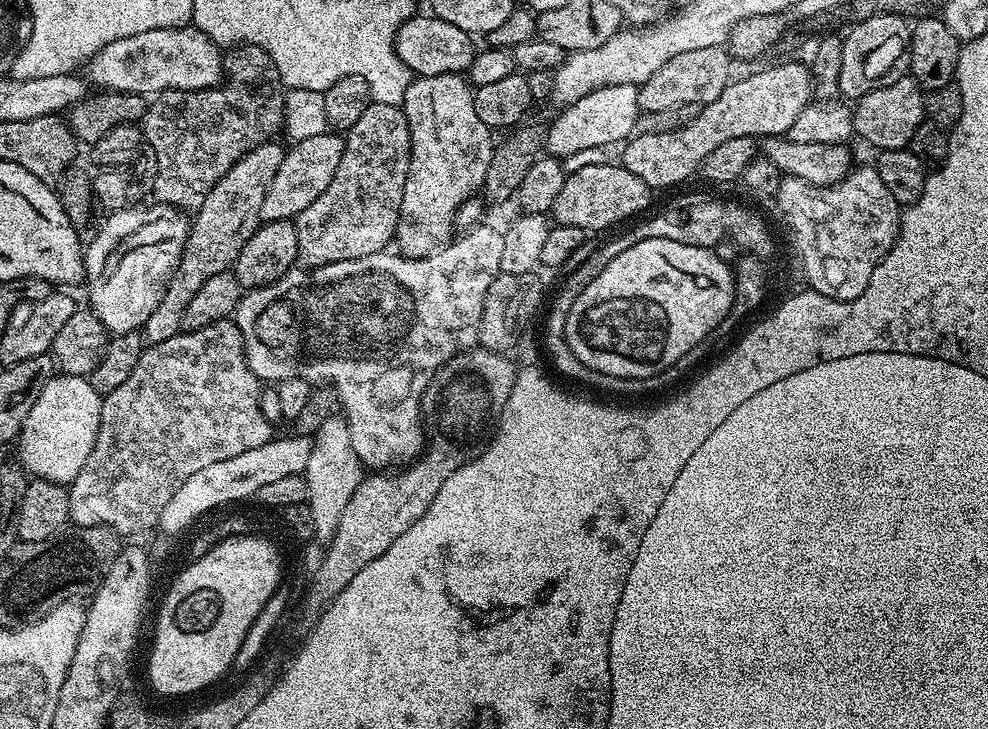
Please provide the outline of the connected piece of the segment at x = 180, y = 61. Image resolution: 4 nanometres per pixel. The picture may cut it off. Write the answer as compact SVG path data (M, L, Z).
M195 26L187 28L167 28L166 30L146 30L146 34L130 34L130 38L120 38L118 42L110 42L94 54L94 58L86 65L87 79L97 89L110 92L128 92L132 96L145 98L155 97L156 93L170 90L202 90L215 88L225 79L224 56L221 49L206 34L202 34Z

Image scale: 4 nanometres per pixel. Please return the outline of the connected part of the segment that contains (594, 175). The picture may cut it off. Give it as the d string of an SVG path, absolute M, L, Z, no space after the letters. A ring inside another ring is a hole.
M619 162L584 164L565 175L562 190L553 202L550 216L556 224L578 226L583 228L585 233L592 234L644 214L639 212L647 210L652 196L654 196L653 189L648 188L646 182L638 178L638 174L630 174L630 170L626 170Z

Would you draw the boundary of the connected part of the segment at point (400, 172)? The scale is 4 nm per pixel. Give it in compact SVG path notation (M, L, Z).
M375 102L368 105L367 110L362 114L362 118L358 118L358 122L354 122L354 126L349 128L344 136L342 162L338 162L338 170L334 170L334 178L330 178L330 186L326 186L326 190L322 190L322 194L318 194L318 198L314 198L314 202L310 202L310 206L306 206L306 210L302 210L302 214L298 214L294 221L296 233L298 234L299 259L305 265L315 266L318 264L329 264L330 262L342 262L350 258L362 258L366 254L383 252L391 245L388 244L391 240L393 243L394 237L398 232L398 225L402 220L400 207L402 206L402 190L404 189L406 170L408 169L409 142L408 123L404 117L403 107L394 104L378 104Z

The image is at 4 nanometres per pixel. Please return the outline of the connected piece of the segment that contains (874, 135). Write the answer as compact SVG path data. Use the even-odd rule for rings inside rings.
M902 74L857 99L853 109L853 131L879 151L906 148L911 145L915 130L925 118L926 96L923 89L911 75Z

